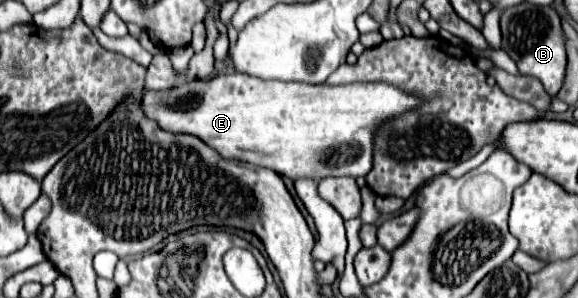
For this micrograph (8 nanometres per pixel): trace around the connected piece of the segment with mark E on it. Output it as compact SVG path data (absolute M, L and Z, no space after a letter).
M216 74L210 80L184 82L168 90L144 90L142 110L158 128L174 134L192 134L210 144L222 158L250 162L274 170L290 180L310 178L322 180L328 176L366 176L372 168L372 140L376 128L396 116L412 110L420 98L402 92L390 84L300 84L300 82L266 82L246 74Z

